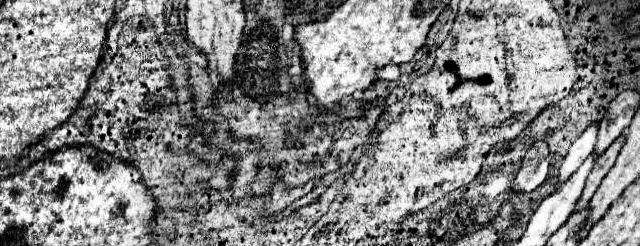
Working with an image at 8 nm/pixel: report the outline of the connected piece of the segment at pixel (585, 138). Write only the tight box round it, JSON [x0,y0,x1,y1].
[557,125,597,189]

